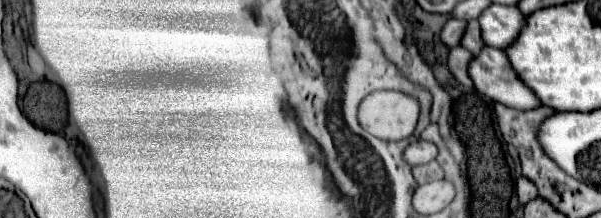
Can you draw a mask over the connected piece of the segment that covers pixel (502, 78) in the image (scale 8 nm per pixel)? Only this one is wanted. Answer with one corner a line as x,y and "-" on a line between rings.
483,47
479,55
473,57
473,63
469,63
469,77
479,93
507,107
525,111
541,105
537,97
519,81
505,57
505,51
501,49

